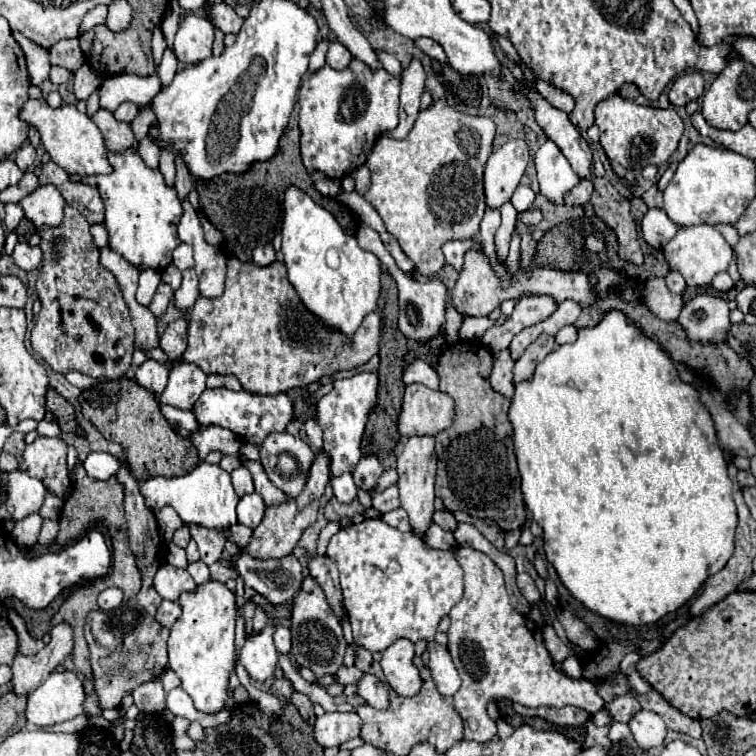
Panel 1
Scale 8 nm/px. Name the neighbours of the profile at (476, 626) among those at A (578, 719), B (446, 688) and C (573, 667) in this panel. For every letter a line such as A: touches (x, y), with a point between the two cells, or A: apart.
A: touches (553, 707)
B: touches (458, 674)
C: touches (569, 676)

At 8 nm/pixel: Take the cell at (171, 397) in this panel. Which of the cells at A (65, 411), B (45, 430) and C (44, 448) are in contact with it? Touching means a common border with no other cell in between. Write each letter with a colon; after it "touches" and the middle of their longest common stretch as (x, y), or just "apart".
A: apart
B: apart
C: apart

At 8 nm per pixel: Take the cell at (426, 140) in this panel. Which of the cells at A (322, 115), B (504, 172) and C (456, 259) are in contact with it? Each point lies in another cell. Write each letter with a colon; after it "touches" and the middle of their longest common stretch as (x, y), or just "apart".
A: touches (371, 150)
B: touches (483, 180)
C: touches (453, 240)

